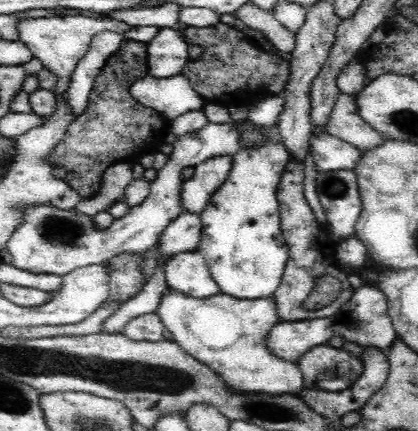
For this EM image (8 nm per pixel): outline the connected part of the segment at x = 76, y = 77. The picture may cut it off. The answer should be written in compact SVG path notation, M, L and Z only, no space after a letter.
M104 30L93 36L89 50L79 60L71 80L64 92L64 97L70 106L72 116L79 116L85 112L89 94L97 74L101 74L101 68L109 57L121 46L124 36L118 32Z

